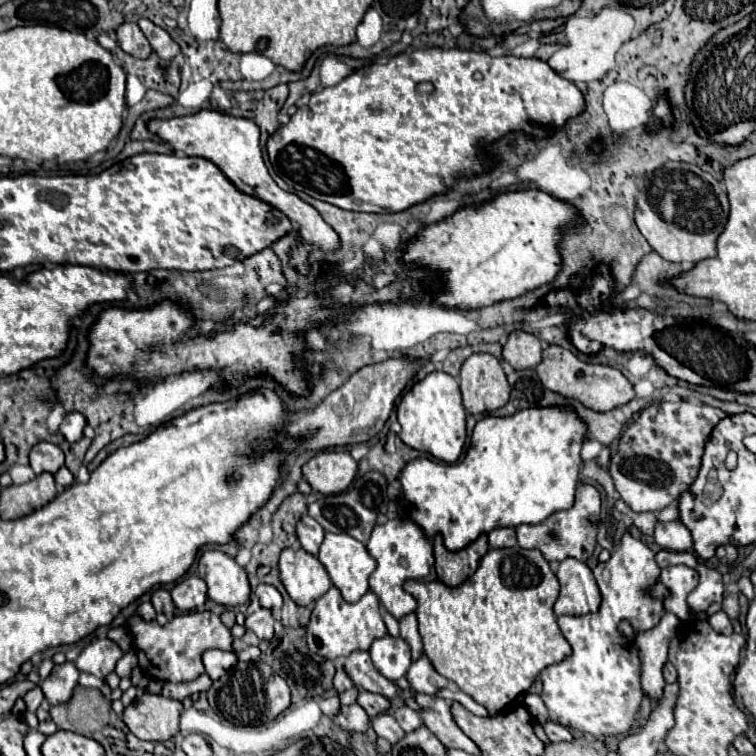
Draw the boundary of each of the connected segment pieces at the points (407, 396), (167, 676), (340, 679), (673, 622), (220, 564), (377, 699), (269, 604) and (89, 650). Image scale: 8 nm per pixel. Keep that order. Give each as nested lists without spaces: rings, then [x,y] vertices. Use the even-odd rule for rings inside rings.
[[[442,371],[428,373],[408,393],[404,393],[396,415],[398,423],[402,425],[400,439],[408,447],[426,451],[444,463],[454,463],[460,457],[466,439],[466,411],[462,407],[458,381],[452,375]]]
[[[192,611],[192,613],[176,615],[164,627],[160,627],[156,621],[146,623],[138,615],[134,615],[128,619],[126,627],[134,635],[140,669],[146,675],[150,675],[150,679],[158,679],[158,681],[172,681],[172,683],[192,681],[204,673],[204,665],[202,665],[204,651],[208,649],[234,651],[232,647],[234,635],[220,621],[220,617],[210,611]]]
[[[338,667],[338,671],[336,671],[336,677],[334,677],[334,689],[338,691],[338,693],[342,693],[342,691],[346,691],[346,689],[352,689],[354,685],[352,685],[352,681],[350,681],[350,677],[344,673],[344,669],[342,667]]]
[[[664,613],[654,629],[636,635],[634,645],[638,647],[642,661],[642,689],[652,699],[664,693],[666,681],[662,677],[662,667],[668,661],[668,643],[676,635],[678,623],[680,621],[674,613]]]
[[[204,551],[198,561],[198,575],[208,585],[208,597],[220,605],[236,607],[250,597],[246,571],[222,551]]]
[[[360,691],[358,703],[366,709],[366,713],[370,717],[376,717],[376,715],[380,715],[380,713],[384,713],[384,711],[390,709],[390,699],[386,699],[384,695],[370,693],[370,691]]]
[[[262,583],[262,585],[256,587],[256,595],[258,595],[262,607],[266,607],[266,609],[270,609],[270,611],[282,609],[282,595],[278,593],[276,587]]]
[[[96,639],[80,653],[80,657],[76,659],[76,667],[84,673],[96,675],[98,679],[106,679],[114,671],[122,655],[122,649],[114,641]]]

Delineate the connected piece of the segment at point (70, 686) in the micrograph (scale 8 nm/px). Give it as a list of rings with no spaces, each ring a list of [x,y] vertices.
[[[66,661],[62,665],[54,665],[52,673],[42,681],[40,687],[50,705],[58,705],[72,697],[76,683],[78,683],[78,669],[74,667],[74,663]]]

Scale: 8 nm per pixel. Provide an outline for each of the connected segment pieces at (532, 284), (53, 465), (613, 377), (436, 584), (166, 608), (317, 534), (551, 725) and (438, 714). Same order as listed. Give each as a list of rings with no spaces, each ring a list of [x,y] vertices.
[[[524,189],[514,193],[502,193],[492,201],[474,207],[462,207],[454,215],[428,223],[420,227],[416,239],[408,243],[404,261],[428,265],[444,273],[446,291],[438,293],[434,303],[442,307],[460,307],[460,309],[478,309],[502,299],[520,297],[536,287],[552,283],[560,271],[560,253],[556,249],[556,237],[560,237],[560,225],[572,221],[572,205],[550,197],[538,189]]]
[[[42,441],[42,443],[32,447],[32,451],[30,451],[30,467],[34,469],[36,475],[40,475],[44,471],[56,473],[62,465],[64,465],[64,451],[58,445]]]
[[[550,345],[548,349],[544,349],[542,363],[536,367],[536,373],[546,389],[550,389],[562,397],[576,399],[584,407],[598,411],[598,413],[610,411],[612,407],[626,405],[630,399],[634,399],[632,383],[618,369],[608,367],[608,365],[594,365],[594,363],[580,361],[572,351],[562,349],[558,345]]]
[[[516,545],[516,547],[510,547],[510,549],[490,549],[490,551],[482,557],[480,567],[476,569],[476,573],[474,573],[468,581],[464,581],[462,585],[458,585],[458,587],[448,587],[448,585],[444,585],[442,581],[430,581],[430,583],[424,583],[424,581],[406,581],[406,583],[404,583],[404,589],[418,601],[416,617],[418,617],[418,627],[420,627],[420,635],[422,635],[422,643],[424,643],[424,653],[428,655],[428,659],[432,661],[432,665],[436,667],[436,671],[438,671],[440,675],[444,675],[446,679],[454,681],[466,695],[470,695],[474,701],[478,701],[480,705],[484,705],[492,715],[500,713],[506,705],[514,703],[520,693],[528,691],[530,685],[534,683],[536,675],[538,675],[542,669],[546,669],[548,665],[554,665],[554,663],[564,661],[564,659],[572,653],[568,641],[564,639],[564,635],[562,635],[560,629],[558,629],[556,615],[554,615],[554,611],[552,611],[552,607],[554,607],[556,599],[558,599],[558,589],[560,589],[560,585],[558,585],[558,579],[556,579],[554,571],[552,571],[550,565],[548,565],[548,561],[542,557],[542,553],[540,553],[538,549],[522,549],[522,547],[518,547],[518,545]]]
[[[156,589],[152,593],[152,605],[156,609],[156,613],[164,613],[166,617],[172,617],[174,615],[174,603],[172,603],[172,597],[166,589]]]
[[[304,515],[296,525],[296,533],[298,533],[298,541],[300,541],[302,549],[312,555],[318,555],[320,543],[324,539],[324,529],[312,517]]]
[[[548,721],[548,723],[544,723],[544,731],[546,731],[546,735],[548,735],[548,739],[552,741],[552,743],[560,743],[560,741],[572,741],[574,737],[572,737],[572,733],[564,727],[564,725],[560,725],[560,723],[554,723],[554,721]]]
[[[414,693],[414,701],[420,705],[420,717],[424,721],[424,725],[446,745],[446,747],[454,747],[454,749],[462,749],[466,753],[476,753],[480,755],[480,749],[476,749],[476,743],[466,737],[464,733],[460,733],[458,725],[452,721],[450,715],[450,703],[434,697],[434,695],[426,695],[426,693]]]

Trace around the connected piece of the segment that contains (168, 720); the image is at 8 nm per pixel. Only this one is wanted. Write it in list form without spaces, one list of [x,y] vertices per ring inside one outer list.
[[[142,693],[132,705],[124,709],[124,723],[128,729],[146,741],[166,741],[178,733],[178,719],[182,703],[162,695]]]

